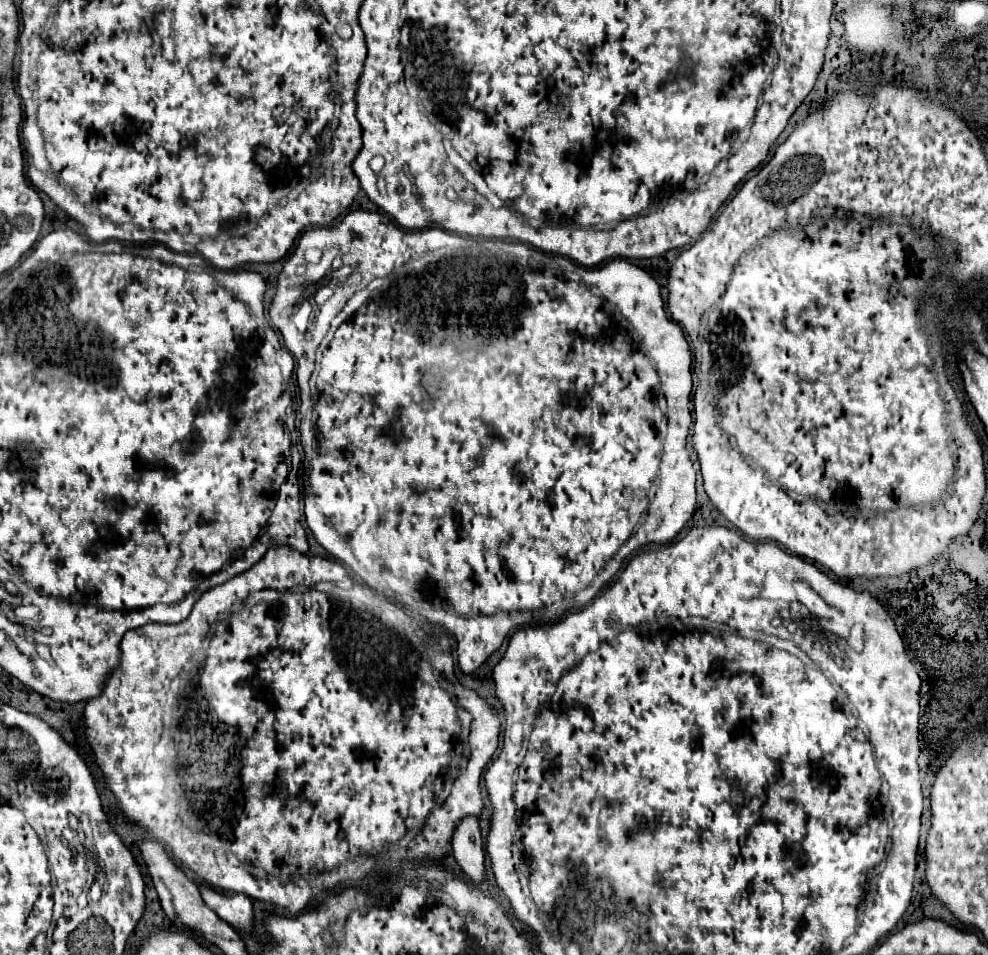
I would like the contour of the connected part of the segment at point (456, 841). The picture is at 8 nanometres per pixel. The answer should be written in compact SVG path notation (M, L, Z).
M466 816L464 820L460 820L460 824L456 824L456 832L452 834L452 852L454 852L462 872L478 884L484 878L484 842L482 842L482 836L480 836L478 818Z

